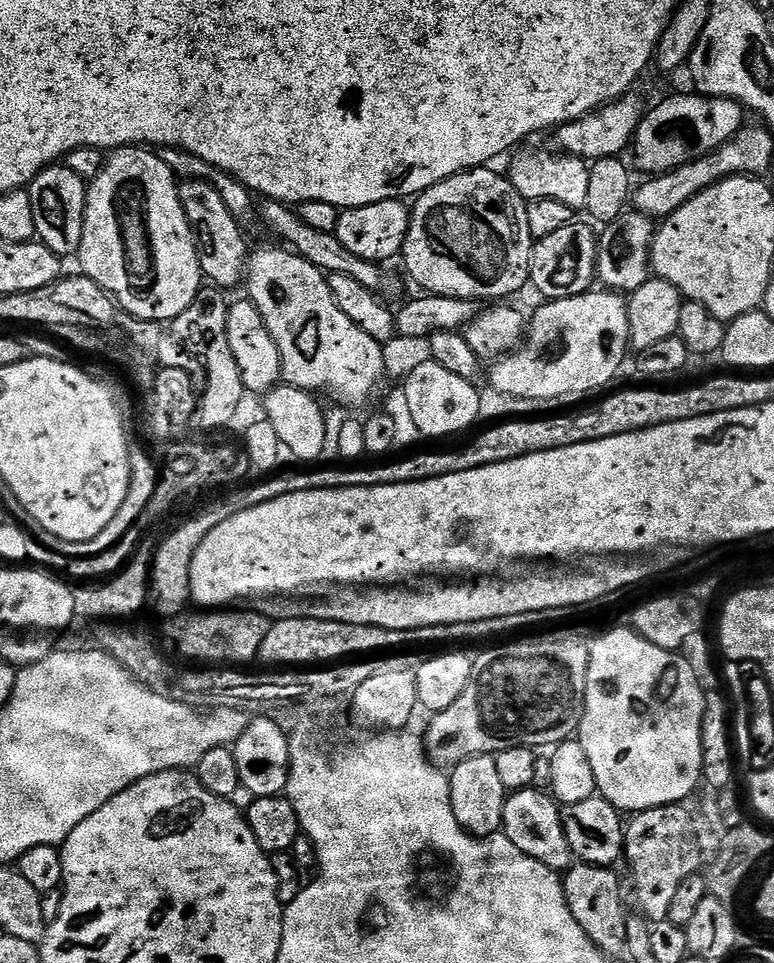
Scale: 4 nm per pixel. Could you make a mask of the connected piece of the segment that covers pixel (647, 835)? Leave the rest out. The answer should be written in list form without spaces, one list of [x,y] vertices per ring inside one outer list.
[[[671,804],[635,813],[627,821],[624,833],[624,856],[632,871],[632,888],[636,891],[639,915],[652,924],[668,918],[670,901],[685,878],[700,872],[700,840],[692,825],[687,807]]]

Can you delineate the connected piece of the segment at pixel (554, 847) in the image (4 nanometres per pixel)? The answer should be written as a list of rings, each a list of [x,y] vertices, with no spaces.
[[[520,788],[511,793],[504,802],[504,826],[502,835],[510,838],[522,854],[530,854],[538,862],[550,866],[561,874],[574,863],[570,842],[566,842],[566,830],[562,830],[561,805],[547,791],[538,788]]]

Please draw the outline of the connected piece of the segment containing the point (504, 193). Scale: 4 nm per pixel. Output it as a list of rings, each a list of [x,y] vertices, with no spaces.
[[[488,166],[467,169],[415,197],[408,217],[402,261],[409,278],[425,293],[477,302],[500,302],[503,296],[512,296],[523,284],[529,283],[534,237],[530,234],[530,218],[526,218],[528,201],[514,190],[507,175],[500,173],[499,176],[492,170]]]

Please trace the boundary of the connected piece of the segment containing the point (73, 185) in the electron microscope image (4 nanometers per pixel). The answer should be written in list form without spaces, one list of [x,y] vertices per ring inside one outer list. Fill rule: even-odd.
[[[57,162],[51,168],[43,168],[33,178],[26,191],[30,198],[30,207],[34,210],[36,239],[62,258],[75,257],[82,246],[82,230],[88,201],[86,181],[78,178],[74,170],[65,168],[63,163]]]

